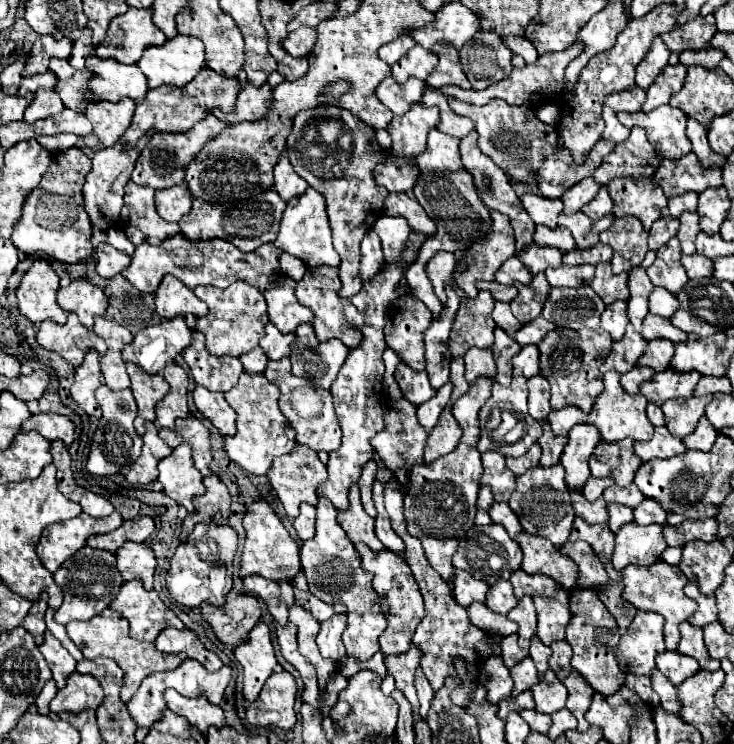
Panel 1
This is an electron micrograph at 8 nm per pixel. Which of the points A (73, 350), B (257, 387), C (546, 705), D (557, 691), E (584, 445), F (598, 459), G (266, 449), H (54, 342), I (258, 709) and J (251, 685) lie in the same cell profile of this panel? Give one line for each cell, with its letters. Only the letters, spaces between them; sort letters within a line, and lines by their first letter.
A H
B G
C D
E
F
I
J

